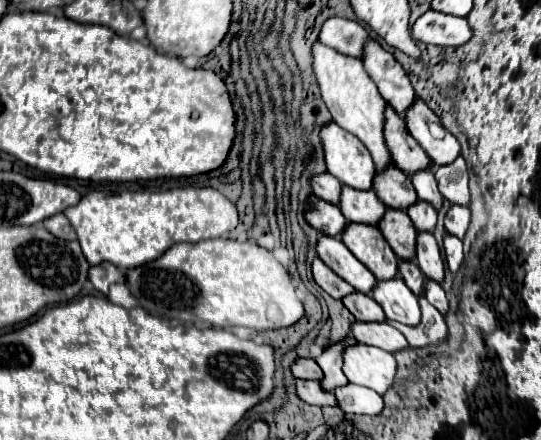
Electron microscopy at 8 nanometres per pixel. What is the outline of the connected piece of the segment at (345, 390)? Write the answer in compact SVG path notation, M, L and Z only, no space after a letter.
M353 383L335 389L337 407L343 413L363 413L363 415L379 415L383 409L383 399L373 389L365 389Z

